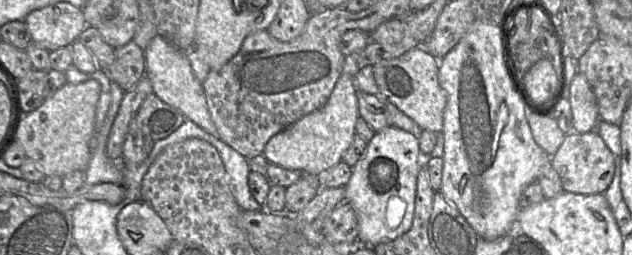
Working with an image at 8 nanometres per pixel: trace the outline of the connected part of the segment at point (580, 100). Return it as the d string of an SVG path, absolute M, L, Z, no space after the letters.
M577 72L570 84L570 101L573 131L575 133L586 133L594 131L600 120L595 95L586 77Z

